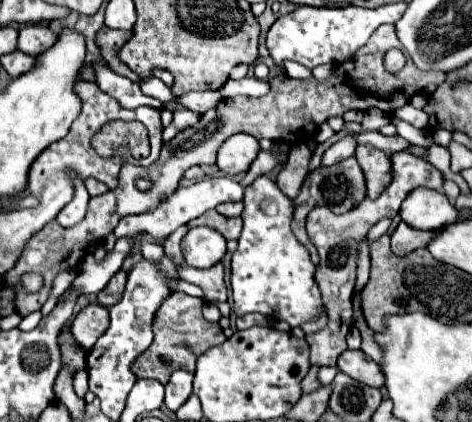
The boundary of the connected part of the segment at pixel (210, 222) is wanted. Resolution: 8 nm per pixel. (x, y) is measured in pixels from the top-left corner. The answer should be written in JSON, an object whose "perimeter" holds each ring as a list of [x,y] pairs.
{"perimeter":[[[210,210],[188,224],[188,228],[194,228],[194,226],[210,226],[218,230],[226,240],[238,240],[242,230],[242,218],[226,218],[216,210]]]}

